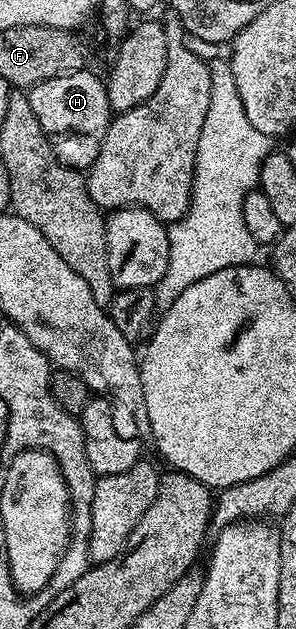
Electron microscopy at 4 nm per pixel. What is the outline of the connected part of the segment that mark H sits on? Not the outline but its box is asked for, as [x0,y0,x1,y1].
[27,68,114,171]

